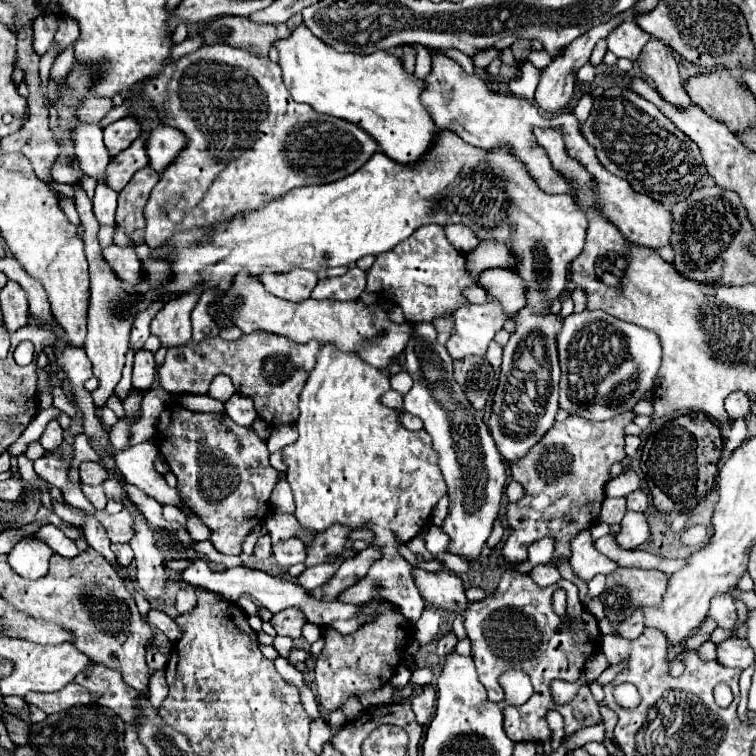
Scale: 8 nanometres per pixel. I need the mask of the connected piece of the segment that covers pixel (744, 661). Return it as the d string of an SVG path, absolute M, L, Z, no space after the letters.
M728 638L716 644L716 660L728 668L748 668L752 664L752 646L740 638Z

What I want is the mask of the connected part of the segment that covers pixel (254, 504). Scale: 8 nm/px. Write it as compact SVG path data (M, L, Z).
M170 404L160 414L156 446L176 476L180 498L210 528L210 542L222 554L240 554L244 538L272 512L270 494L278 470L268 462L266 440L252 428L238 426L226 414L200 414Z

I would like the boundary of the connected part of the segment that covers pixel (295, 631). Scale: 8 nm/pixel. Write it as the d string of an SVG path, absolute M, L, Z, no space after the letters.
M286 608L284 612L274 614L272 620L270 620L274 630L280 636L288 636L288 638L300 638L302 636L302 626L306 622L308 620L306 620L304 612L300 612L300 608Z

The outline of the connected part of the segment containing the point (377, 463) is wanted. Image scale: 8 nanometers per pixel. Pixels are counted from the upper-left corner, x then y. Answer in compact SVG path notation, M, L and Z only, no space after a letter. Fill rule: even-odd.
M324 344L320 348L316 366L310 372L308 382L300 394L300 418L296 422L300 438L298 442L286 446L282 454L288 464L286 480L292 486L296 502L294 516L304 528L318 534L328 530L332 524L344 524L350 530L368 526L368 530L374 534L372 546L378 546L382 550L382 556L370 566L366 576L342 592L337 600L354 604L367 603L374 598L388 600L396 604L400 612L404 610L404 616L414 628L418 618L422 616L426 602L416 588L412 566L400 556L400 552L396 552L394 546L412 540L430 524L432 508L446 494L446 484L428 432L406 430L398 422L398 412L380 404L380 396L388 390L390 374L366 364L354 352L338 352L332 344Z

